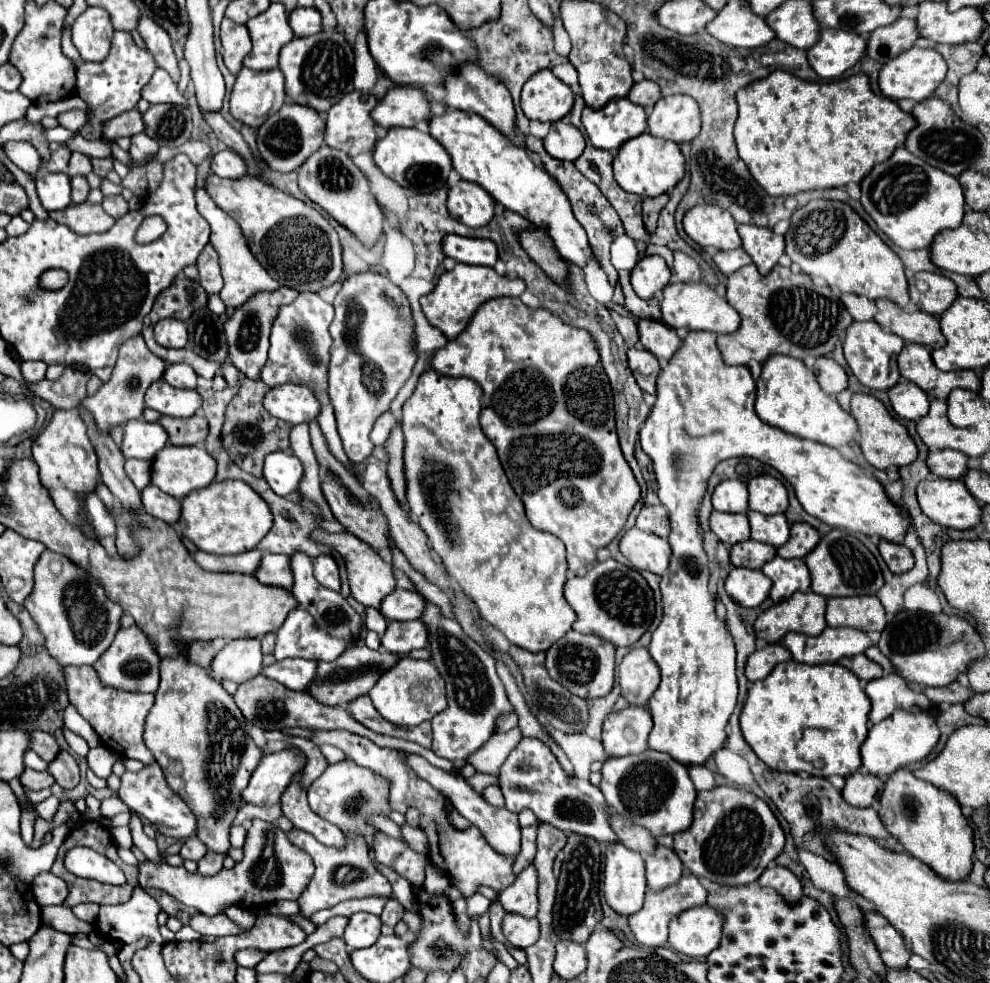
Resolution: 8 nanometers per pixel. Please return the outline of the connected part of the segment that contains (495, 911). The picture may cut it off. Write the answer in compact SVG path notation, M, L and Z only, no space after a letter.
M493 903L487 911L489 919L491 919L491 931L493 931L493 937L497 937L501 943L507 943L503 933L501 933L501 919L505 915L505 911L501 911L501 903Z

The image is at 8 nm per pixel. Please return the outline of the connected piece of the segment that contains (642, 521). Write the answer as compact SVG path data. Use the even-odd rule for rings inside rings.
M645 505L637 517L637 527L647 533L655 533L659 537L669 535L669 517L665 507L651 507Z

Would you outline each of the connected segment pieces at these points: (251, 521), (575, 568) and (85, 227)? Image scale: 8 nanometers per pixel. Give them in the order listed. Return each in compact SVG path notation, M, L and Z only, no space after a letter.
M227 479L213 481L203 489L191 491L181 501L181 517L177 523L181 537L191 539L197 549L217 555L237 555L255 549L255 545L269 533L273 515L267 503L247 483Z
M499 297L499 299L491 299L487 303L483 303L477 313L473 315L469 327L457 335L453 341L447 341L445 347L437 349L433 353L431 359L431 367L447 377L469 377L473 381L477 381L483 387L483 409L481 409L481 427L483 433L489 437L489 441L495 445L501 465L507 473L507 479L511 483L511 487L515 489L515 493L521 497L523 505L525 505L525 513L529 523L535 529L553 533L555 537L559 537L565 547L567 547L567 563L569 563L569 571L579 575L587 569L587 565L591 565L595 561L595 553L601 547L607 547L625 527L625 521L633 509L633 505L639 499L639 483L631 471L631 467L627 465L619 441L617 441L617 431L615 431L615 413L613 413L613 393L611 393L611 385L609 379L603 371L597 347L593 343L593 337L585 331L585 329L577 329L571 327L567 323L563 323L559 317L555 317L553 313L549 313L547 309L539 307L539 309L529 309L527 305L521 303L521 299L517 297Z
M91 203L69 205L65 211L63 209L51 211L49 217L55 219L57 223L65 223L77 235L105 233L115 223L115 219L109 213L105 213L101 205L91 205Z

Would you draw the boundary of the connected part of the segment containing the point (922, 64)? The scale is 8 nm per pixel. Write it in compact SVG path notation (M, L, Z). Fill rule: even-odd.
M913 47L883 65L883 69L879 71L879 87L881 87L881 93L893 101L907 99L907 97L915 101L923 101L933 95L937 85L945 79L945 73L947 73L947 63L935 49Z

